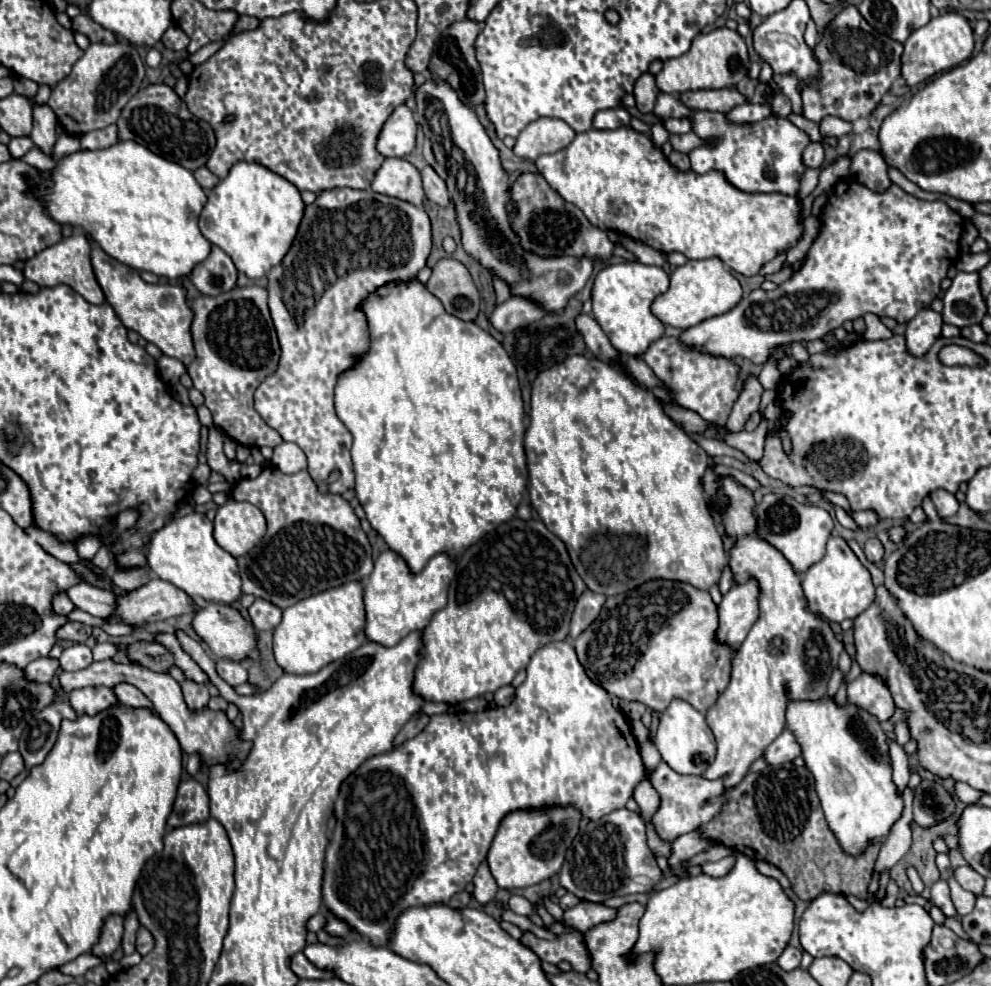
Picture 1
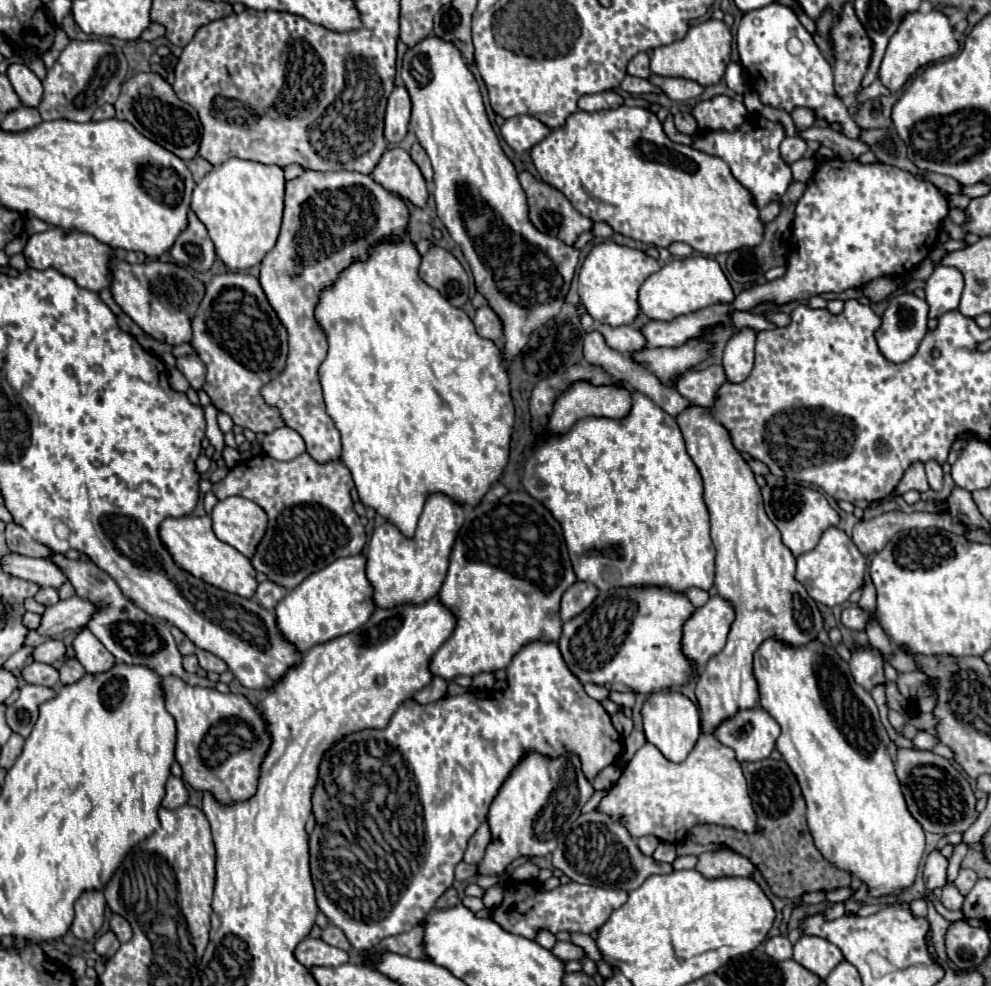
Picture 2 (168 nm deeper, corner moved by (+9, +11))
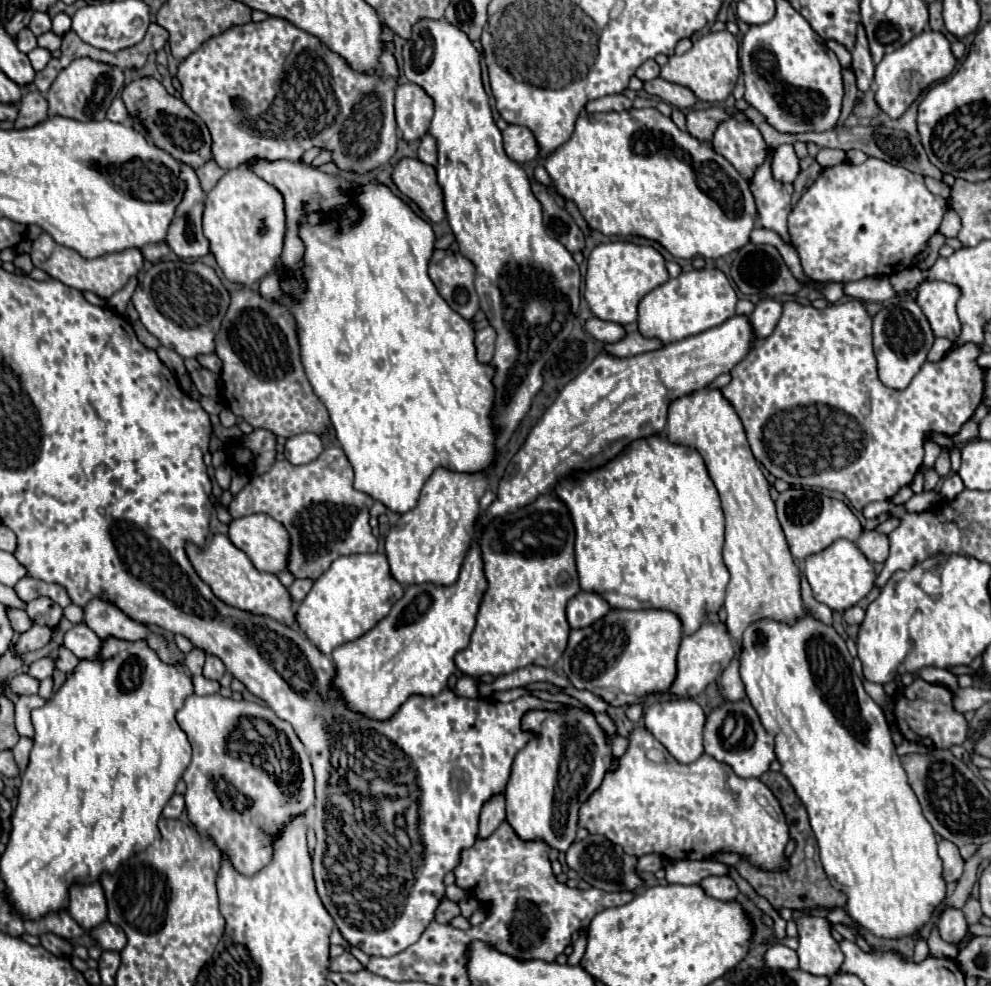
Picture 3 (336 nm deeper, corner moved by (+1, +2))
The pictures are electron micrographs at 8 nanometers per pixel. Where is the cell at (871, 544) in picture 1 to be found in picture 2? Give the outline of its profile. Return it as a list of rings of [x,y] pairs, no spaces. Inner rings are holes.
[[[890,510],[872,520],[860,520],[854,526],[852,540],[858,546],[858,550],[864,556],[868,556],[880,552],[892,540],[894,534],[910,528],[940,528],[954,534],[966,534],[968,530],[960,520],[952,518],[950,514],[928,514],[928,512],[904,514],[900,510]]]

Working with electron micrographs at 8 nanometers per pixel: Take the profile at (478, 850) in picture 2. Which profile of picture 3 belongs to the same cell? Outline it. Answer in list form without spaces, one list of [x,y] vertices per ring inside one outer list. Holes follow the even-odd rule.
[[[504,795],[502,797],[492,797],[480,813],[480,833],[478,833],[478,837],[488,839],[500,827],[504,817],[506,817],[506,813],[504,813]]]

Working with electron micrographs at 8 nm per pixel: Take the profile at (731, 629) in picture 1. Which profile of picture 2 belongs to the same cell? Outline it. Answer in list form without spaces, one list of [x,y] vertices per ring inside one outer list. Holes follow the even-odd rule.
[[[712,596],[702,608],[698,608],[682,630],[682,652],[696,666],[702,668],[706,662],[722,650],[730,624],[734,622],[732,606],[720,596]]]

